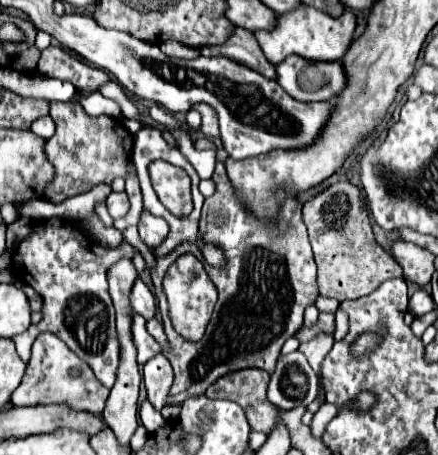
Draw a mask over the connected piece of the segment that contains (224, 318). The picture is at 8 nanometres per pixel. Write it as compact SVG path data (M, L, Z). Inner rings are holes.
M217 163L211 179L215 181L215 193L203 203L199 237L203 243L213 243L215 247L223 249L225 265L209 265L195 243L183 243L167 257L157 259L157 267L151 271L167 341L171 345L167 359L175 371L175 381L167 403L183 403L191 395L205 393L211 383L229 371L259 367L267 373L273 373L271 369L275 369L283 343L301 329L305 307L313 305L319 295L315 281L317 267L313 261L307 227L301 217L301 203L295 197L287 197L283 191L279 191L279 217L275 225L267 225L267 221L259 221L239 203L223 163ZM183 253L193 253L201 263L205 263L205 271L219 291L219 299L205 329L203 341L187 341L173 329L167 297L163 293L163 277L169 265Z

